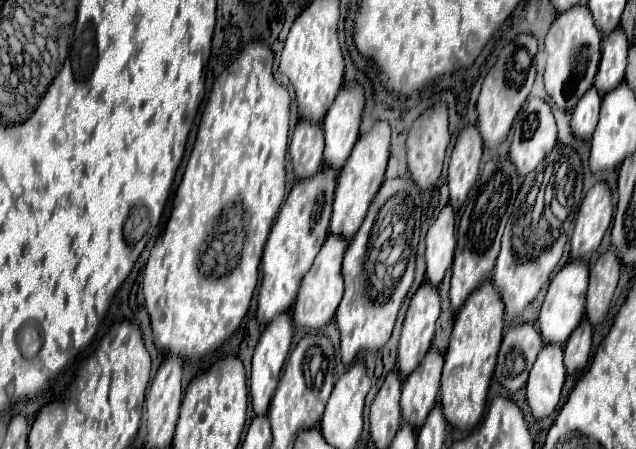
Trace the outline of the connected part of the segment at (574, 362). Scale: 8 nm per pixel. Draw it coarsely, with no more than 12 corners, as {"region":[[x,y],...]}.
{"region":[[583,318],[565,342],[565,368],[575,374],[587,366],[593,328]]}

